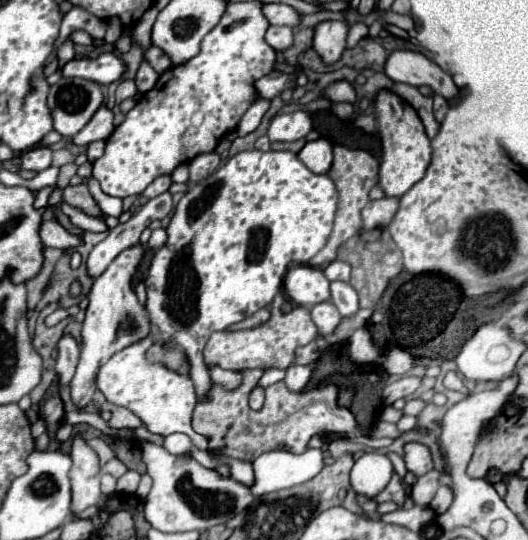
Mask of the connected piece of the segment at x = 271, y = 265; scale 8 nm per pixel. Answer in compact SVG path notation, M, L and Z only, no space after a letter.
M253 149L237 153L181 197L165 227L167 241L153 255L147 271L145 307L161 341L177 345L187 353L195 393L201 401L213 383L203 361L203 347L211 333L251 317L261 307L269 307L283 287L287 269L291 265L305 265L327 243L335 211L337 189L331 177L309 171L293 151L263 153Z

